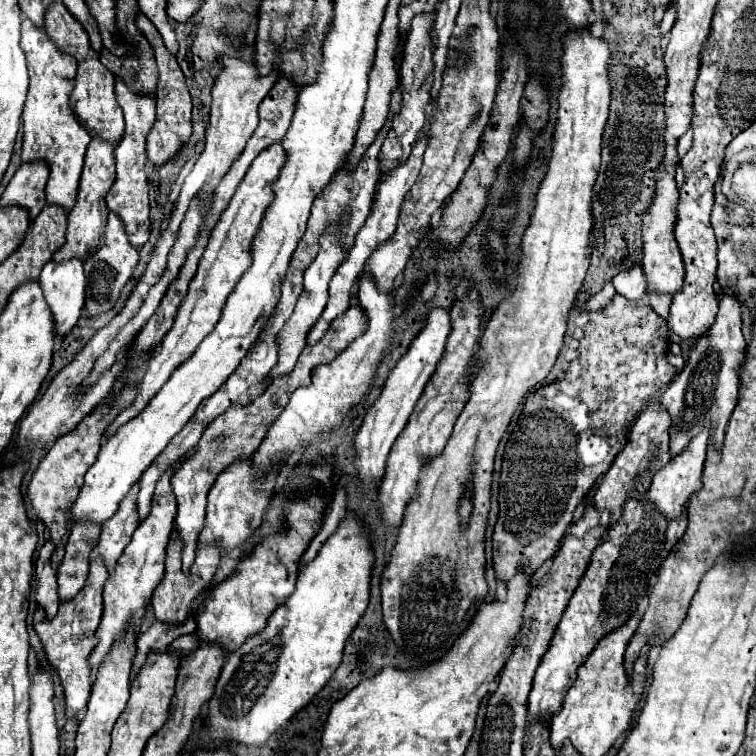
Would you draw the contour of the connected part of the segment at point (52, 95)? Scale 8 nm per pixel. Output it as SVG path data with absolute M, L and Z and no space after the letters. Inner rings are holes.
M21 23L21 47L27 57L29 67L29 93L23 109L23 161L45 161L49 165L49 183L47 183L47 201L59 205L63 211L71 211L77 197L79 177L83 169L85 151L91 143L89 133L79 125L77 117L71 111L69 97L75 87L77 61L71 55L65 55L49 43L43 29L37 29L33 23Z

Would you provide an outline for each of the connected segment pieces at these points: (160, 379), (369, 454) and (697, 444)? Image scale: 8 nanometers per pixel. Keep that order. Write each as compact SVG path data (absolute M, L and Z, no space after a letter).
M281 143L267 147L251 163L245 179L237 187L237 191L235 191L229 207L227 207L225 215L221 215L221 219L217 221L217 227L213 229L213 235L209 237L209 245L201 257L199 269L197 269L193 281L189 283L189 293L177 311L177 319L175 319L171 331L165 335L157 355L153 355L153 359L149 363L149 369L147 369L143 381L139 383L139 393L137 393L135 403L131 407L123 409L115 417L115 421L107 429L107 435L111 435L113 431L117 431L117 427L127 423L135 415L139 415L139 411L151 401L151 397L165 385L169 375L185 359L189 359L193 355L193 351L199 347L199 343L213 331L215 323L221 317L221 309L223 309L227 297L235 289L241 275L251 267L251 241L253 241L253 237L261 225L265 209L271 205L271 201L275 197L271 185L277 181L277 175L281 171L283 163L285 163L285 151L283 151Z
M433 309L427 317L427 325L421 329L421 333L413 339L409 351L401 357L401 361L395 365L391 375L385 381L381 397L373 403L373 407L367 411L365 421L361 425L361 431L355 437L355 451L357 451L357 477L363 481L365 487L369 487L375 479L379 479L385 471L385 461L391 451L391 445L395 443L397 435L403 431L407 425L407 419L419 401L427 381L431 379L441 353L445 351L445 343L451 331L451 321L449 321L449 311L445 309Z
M705 425L701 429L699 435L695 435L689 445L685 447L685 451L681 451L679 455L671 457L671 461L657 471L657 475L653 475L653 483L649 487L647 497L657 503L657 511L661 511L663 515L667 515L667 519L677 519L681 515L681 511L687 507L689 497L693 495L693 491L699 491L701 487L701 473L703 473L703 461L705 461L705 453L707 453L707 439L709 439L709 425Z

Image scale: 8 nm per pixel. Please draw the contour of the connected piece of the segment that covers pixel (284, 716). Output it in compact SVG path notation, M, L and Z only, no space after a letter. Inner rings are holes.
M347 511L339 527L329 535L313 561L299 569L297 589L279 605L267 619L267 627L261 633L251 635L237 651L227 655L223 671L219 675L215 695L209 701L209 735L213 739L235 739L245 745L263 745L275 731L283 729L287 721L301 711L315 693L329 681L337 665L341 663L343 647L361 615L369 605L369 581L375 563L371 533Z

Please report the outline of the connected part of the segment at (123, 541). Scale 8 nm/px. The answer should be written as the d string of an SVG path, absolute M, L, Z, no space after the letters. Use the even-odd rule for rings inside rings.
M135 483L125 495L125 499L119 503L117 513L103 523L103 531L99 537L99 543L93 547L93 557L103 557L105 567L109 573L113 573L113 567L117 559L121 557L123 549L131 541L133 531L139 525L139 515L137 515L137 491L139 483Z

